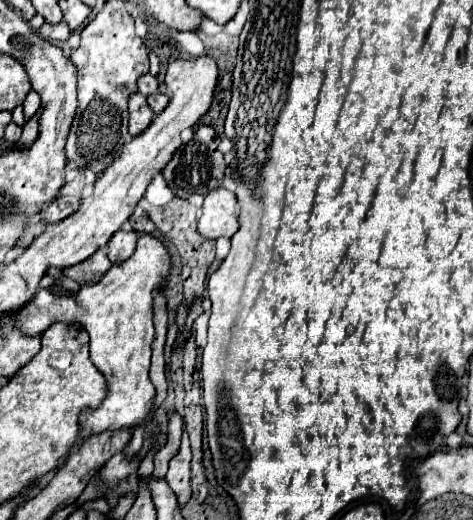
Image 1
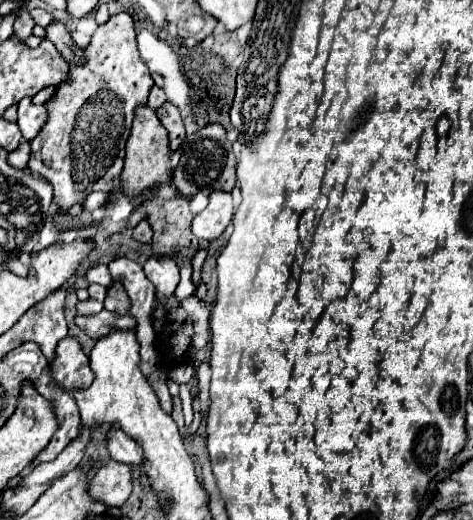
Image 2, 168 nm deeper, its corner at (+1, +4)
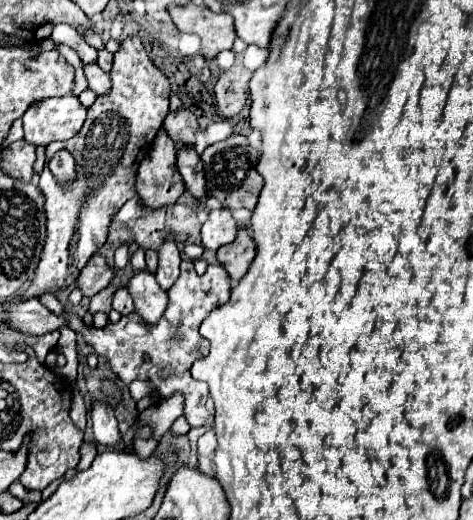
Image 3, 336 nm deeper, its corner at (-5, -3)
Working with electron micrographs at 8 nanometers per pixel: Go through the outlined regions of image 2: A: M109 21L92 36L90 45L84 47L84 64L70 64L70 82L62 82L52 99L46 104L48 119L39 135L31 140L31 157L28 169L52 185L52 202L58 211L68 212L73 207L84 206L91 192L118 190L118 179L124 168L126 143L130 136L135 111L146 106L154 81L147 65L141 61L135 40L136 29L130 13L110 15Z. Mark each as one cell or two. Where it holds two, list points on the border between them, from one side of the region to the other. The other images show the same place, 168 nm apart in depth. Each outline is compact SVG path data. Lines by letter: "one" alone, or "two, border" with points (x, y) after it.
A: one

